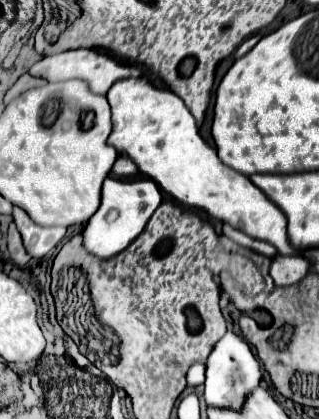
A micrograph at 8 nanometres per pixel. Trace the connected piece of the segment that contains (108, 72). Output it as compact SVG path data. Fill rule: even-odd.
M75 49L75 51L65 51L65 53L43 57L41 61L37 61L29 69L29 73L33 77L41 77L41 79L47 79L47 81L53 81L53 83L55 81L69 81L69 79L83 79L83 81L89 83L89 89L93 93L107 95L107 91L111 89L111 85L115 81L141 75L141 67L137 67L137 65L121 65L121 63L113 61L111 57L107 57L107 55L101 55L95 49Z

